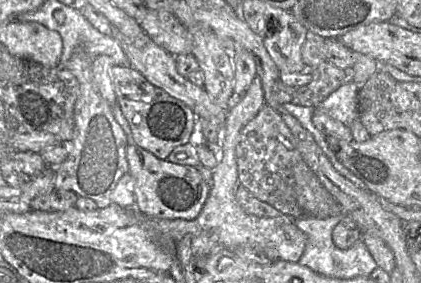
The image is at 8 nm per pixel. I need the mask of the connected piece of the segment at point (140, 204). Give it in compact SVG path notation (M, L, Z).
M134 143L127 145L126 159L134 180L136 211L156 219L193 220L200 214L211 187L195 167L161 160Z

